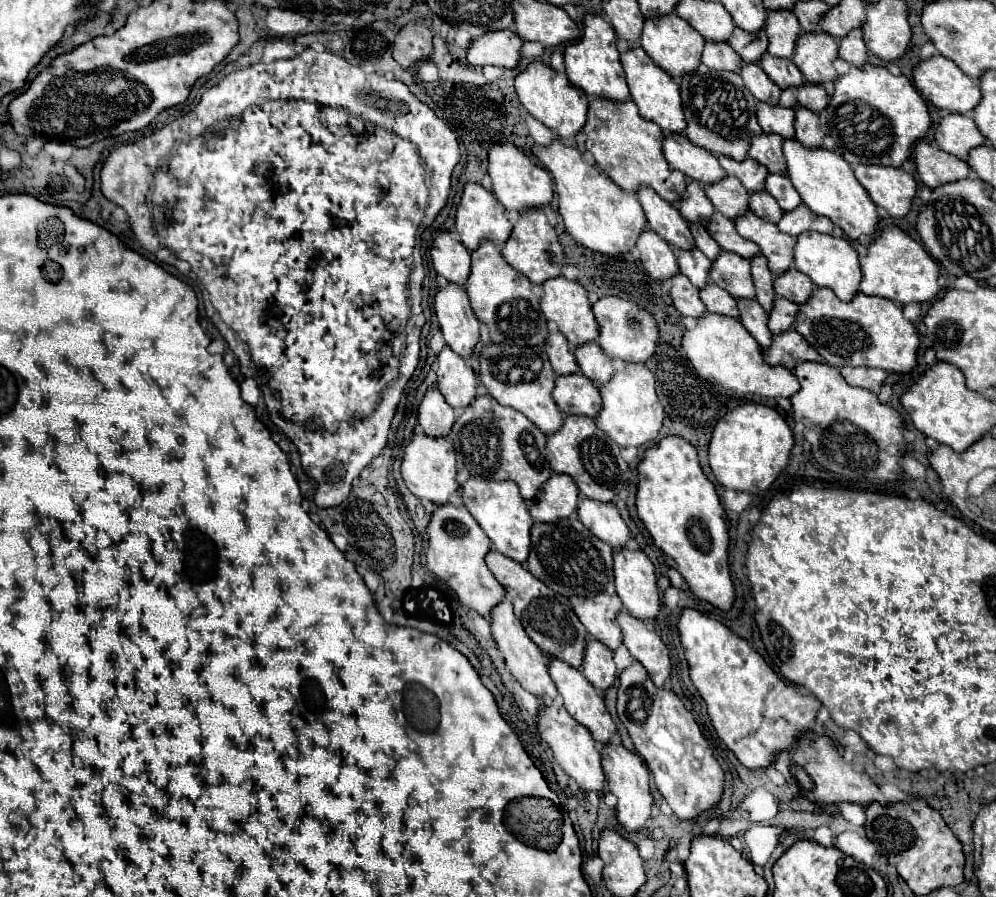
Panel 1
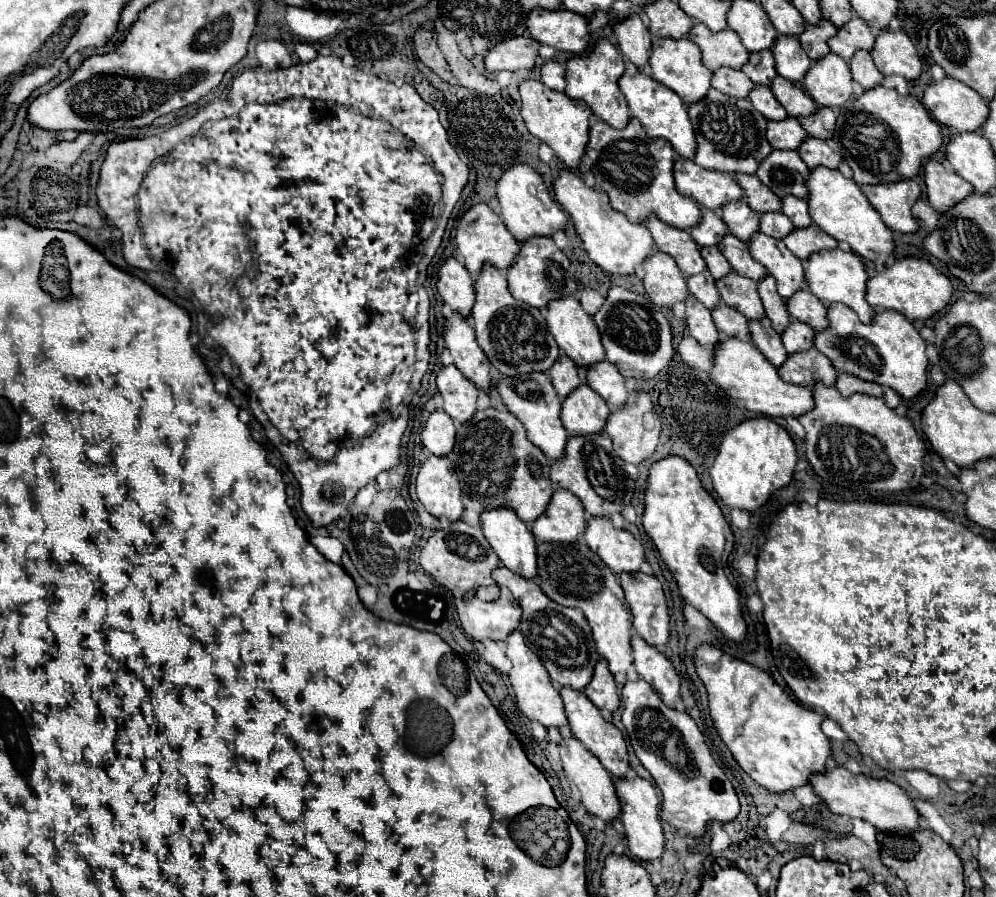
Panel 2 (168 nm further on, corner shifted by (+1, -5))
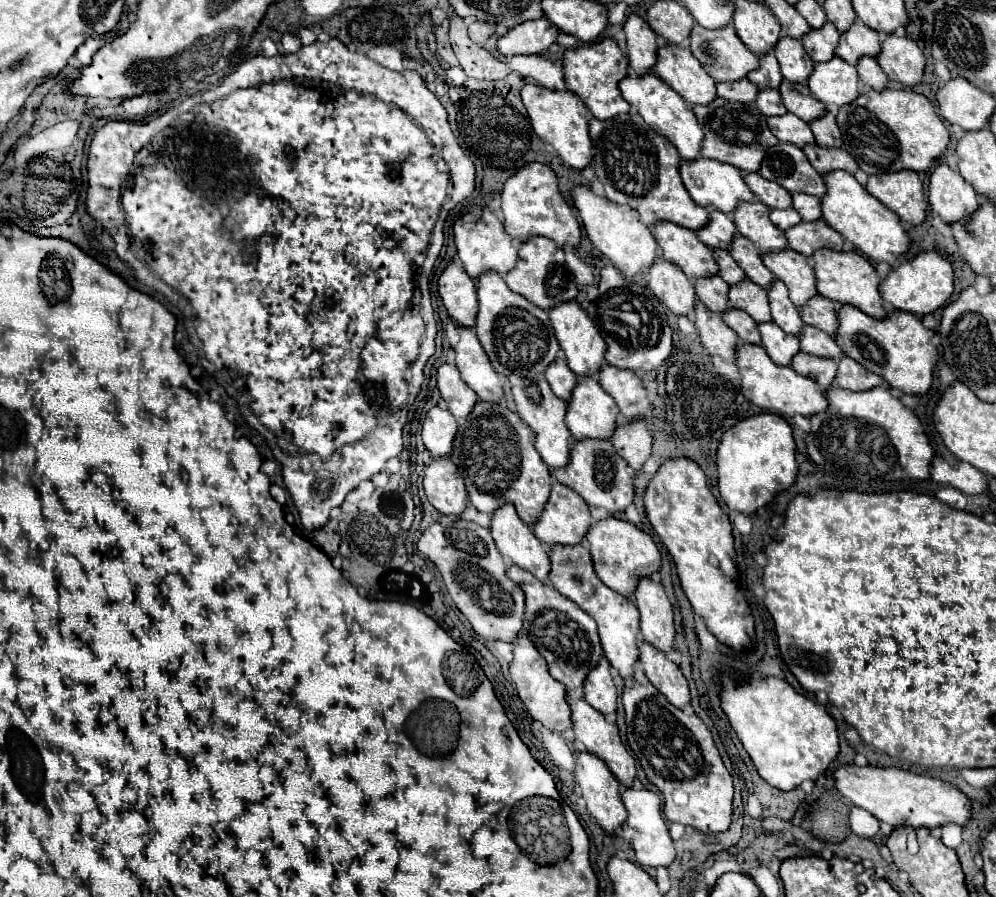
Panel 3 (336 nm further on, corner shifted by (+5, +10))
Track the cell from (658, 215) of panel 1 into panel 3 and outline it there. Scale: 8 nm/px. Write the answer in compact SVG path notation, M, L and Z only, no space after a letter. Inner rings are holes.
M659 220L653 224L653 236L663 250L663 256L681 266L681 270L689 278L717 274L717 264L713 260L711 248L707 244L701 244L701 240L697 240L697 234L689 228Z

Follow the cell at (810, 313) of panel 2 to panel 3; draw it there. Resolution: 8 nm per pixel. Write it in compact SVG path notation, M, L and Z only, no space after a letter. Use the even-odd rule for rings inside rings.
M815 294L811 300L807 300L807 304L801 306L801 318L805 324L813 324L833 336L837 330L835 310L837 310L837 306L833 300L825 298L821 294Z

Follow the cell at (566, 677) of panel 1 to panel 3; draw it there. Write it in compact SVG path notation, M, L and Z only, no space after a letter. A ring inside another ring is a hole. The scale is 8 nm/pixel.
M567 694L567 702L571 706L571 720L573 720L573 730L575 730L575 738L585 744L585 748L599 756L601 760L605 760L605 764L609 766L611 772L615 772L615 778L623 784L623 786L631 786L633 778L635 778L635 760L631 758L631 754L627 752L627 748L621 744L621 736L615 724L607 722L605 716L601 712L597 712L591 704L583 702L583 700L573 700Z

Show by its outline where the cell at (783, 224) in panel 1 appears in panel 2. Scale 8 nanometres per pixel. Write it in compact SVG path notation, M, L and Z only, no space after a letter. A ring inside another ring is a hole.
M813 223L807 229L795 229L793 233L789 233L785 237L785 245L795 257L807 259L811 253L823 251L823 249L835 249L837 241Z

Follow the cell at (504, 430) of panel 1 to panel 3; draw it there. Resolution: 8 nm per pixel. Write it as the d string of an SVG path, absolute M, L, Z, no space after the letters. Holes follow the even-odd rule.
M479 400L471 414L459 422L453 440L451 460L461 472L471 504L487 514L493 514L503 504L511 502L523 522L531 524L541 516L551 492L549 468L535 450L533 430L517 416L517 412Z

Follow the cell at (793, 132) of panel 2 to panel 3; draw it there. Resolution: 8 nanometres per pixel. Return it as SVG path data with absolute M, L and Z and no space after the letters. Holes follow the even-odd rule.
M787 112L783 116L767 118L767 126L773 132L773 136L777 136L781 142L789 142L799 148L803 148L805 144L809 144L809 140L813 140L813 132L811 132L809 124L805 124L791 112Z

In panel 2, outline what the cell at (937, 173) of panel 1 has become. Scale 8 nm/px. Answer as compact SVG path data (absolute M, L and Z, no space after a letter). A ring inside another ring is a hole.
M927 161L925 165L927 199L931 207L943 215L949 207L955 207L961 199L973 193L973 185L961 179L957 173L949 173L939 161Z

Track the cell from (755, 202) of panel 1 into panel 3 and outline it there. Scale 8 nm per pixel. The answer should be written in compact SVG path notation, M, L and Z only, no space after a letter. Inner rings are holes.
M775 208L775 210L771 210L769 218L771 218L773 224L777 224L777 228L781 228L781 230L787 230L787 228L791 228L793 224L801 222L801 216L797 214L795 208L785 208L785 210L777 210L777 208Z

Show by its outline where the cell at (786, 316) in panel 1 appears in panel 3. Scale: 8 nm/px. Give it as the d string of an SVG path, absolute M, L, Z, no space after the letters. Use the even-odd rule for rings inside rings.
M803 324L797 338L799 338L799 346L801 346L803 352L817 354L817 356L829 356L829 358L843 356L843 352L837 348L835 340L827 332L813 328L809 324Z

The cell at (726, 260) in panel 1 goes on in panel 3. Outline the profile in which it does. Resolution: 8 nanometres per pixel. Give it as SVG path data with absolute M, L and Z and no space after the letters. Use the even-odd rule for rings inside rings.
M749 278L729 286L729 304L733 308L745 310L755 322L771 320L767 290L761 288L759 284L755 284L755 282L751 282Z

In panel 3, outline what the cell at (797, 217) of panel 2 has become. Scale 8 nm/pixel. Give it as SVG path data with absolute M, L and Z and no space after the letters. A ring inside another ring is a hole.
M791 194L793 196L793 208L801 214L803 220L817 220L821 218L821 200L817 196L809 196L809 194Z

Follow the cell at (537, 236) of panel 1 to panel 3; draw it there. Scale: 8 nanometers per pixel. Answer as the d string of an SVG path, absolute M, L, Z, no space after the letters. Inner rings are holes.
M533 236L527 242L523 242L519 248L519 260L517 260L515 268L509 270L503 278L513 292L525 296L529 302L533 302L545 310L553 308L559 302L573 300L579 292L577 284L575 284L575 276L565 262L563 248L559 248L557 244L553 244L553 240L549 240L545 236Z

